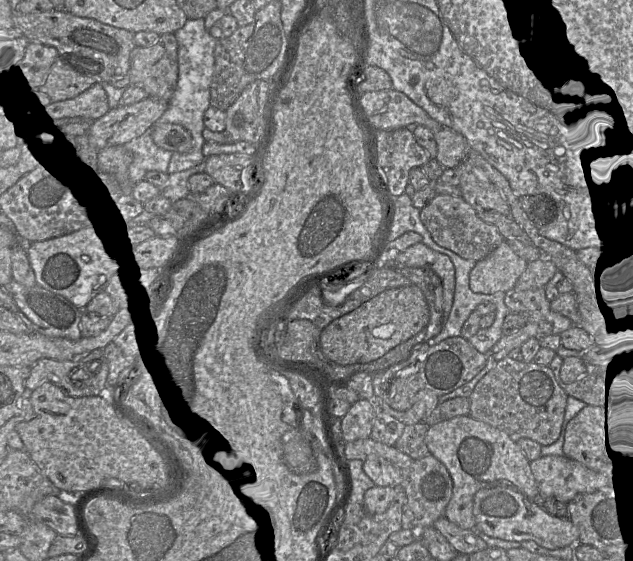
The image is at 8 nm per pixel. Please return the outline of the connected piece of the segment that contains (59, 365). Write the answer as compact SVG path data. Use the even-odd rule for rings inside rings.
M40 359L30 367L30 375L25 381L25 387L31 392L43 383L50 382L68 397L85 397L85 391L76 387L70 379L70 373L75 368L79 368L78 360Z

